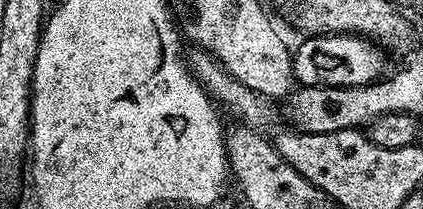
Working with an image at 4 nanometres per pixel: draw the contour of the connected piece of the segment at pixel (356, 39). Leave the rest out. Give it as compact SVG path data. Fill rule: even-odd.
M352 34L306 35L293 52L293 74L298 85L307 88L354 88L376 84L386 75L382 45Z

